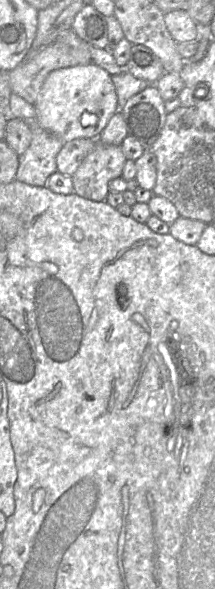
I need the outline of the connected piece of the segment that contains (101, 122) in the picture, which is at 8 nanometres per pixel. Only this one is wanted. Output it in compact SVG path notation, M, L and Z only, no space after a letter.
M90 63L50 72L34 107L40 127L65 143L77 138L97 139L118 110L118 99L112 75L105 69Z

